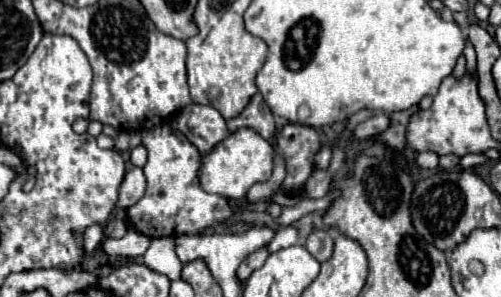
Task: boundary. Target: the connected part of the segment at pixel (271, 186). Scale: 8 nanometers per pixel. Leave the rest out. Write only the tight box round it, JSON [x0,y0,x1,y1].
[247,157,285,201]

